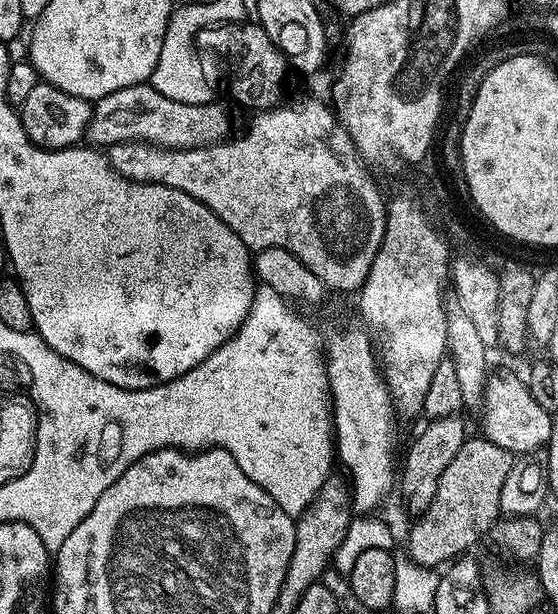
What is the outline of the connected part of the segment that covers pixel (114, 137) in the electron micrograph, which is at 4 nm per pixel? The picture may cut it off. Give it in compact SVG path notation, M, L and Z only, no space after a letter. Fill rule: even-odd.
M147 83L126 86L126 90L114 90L114 94L106 94L106 98L95 101L86 140L92 146L111 146L127 140L143 140L145 144L158 144L163 148L198 148L221 141L229 135L227 132L228 112L220 102L174 102L174 98L158 94L158 90Z

